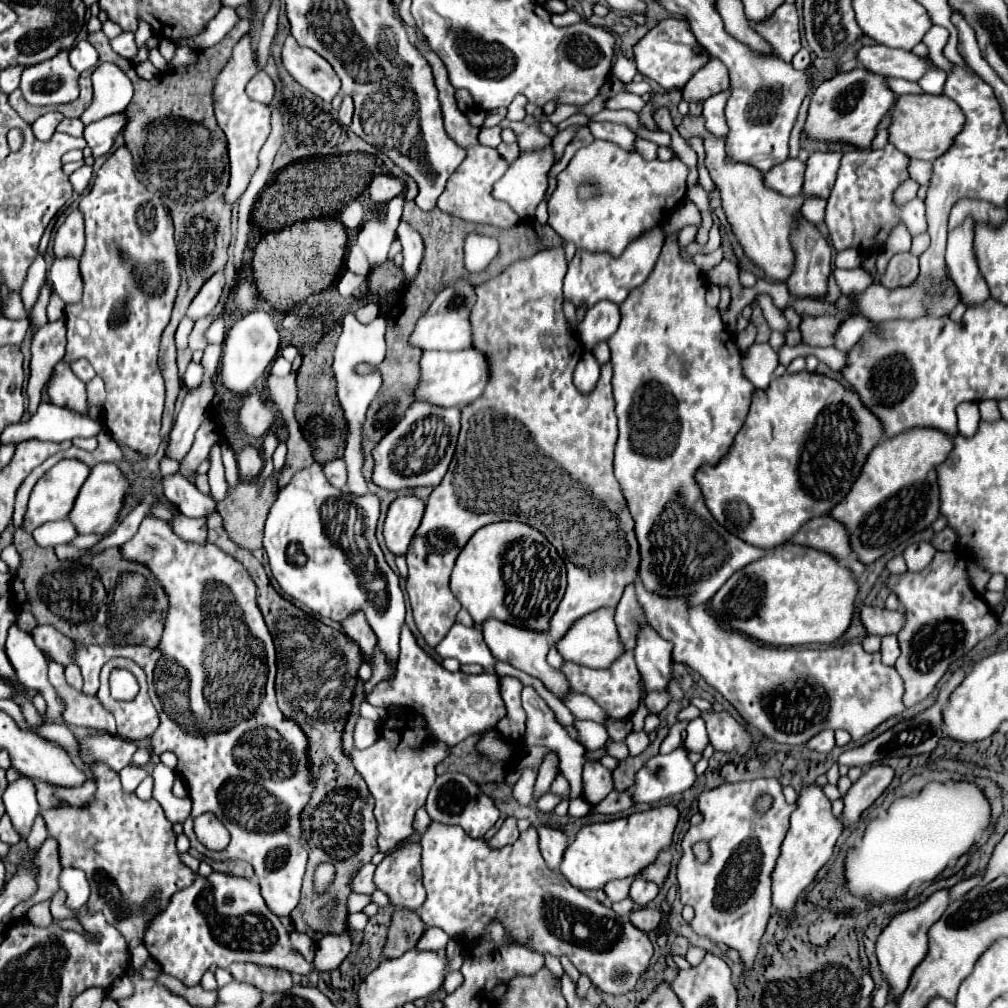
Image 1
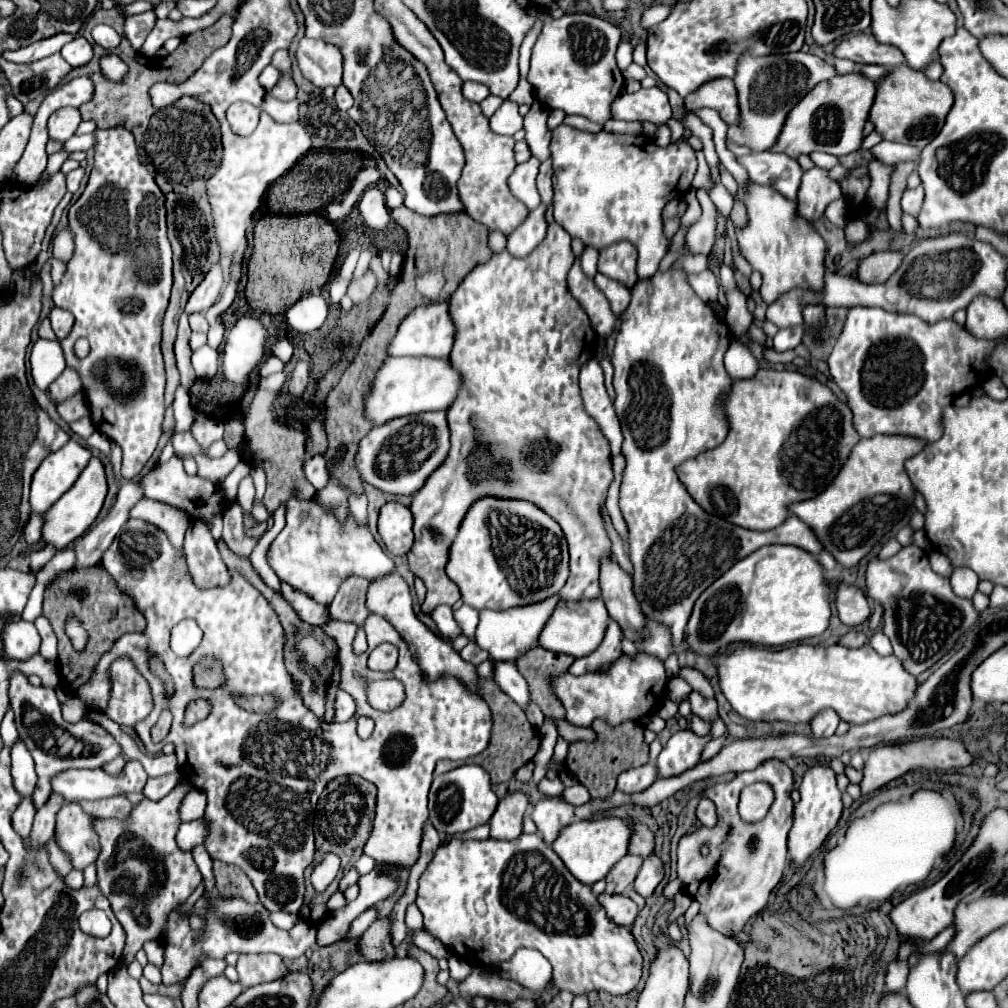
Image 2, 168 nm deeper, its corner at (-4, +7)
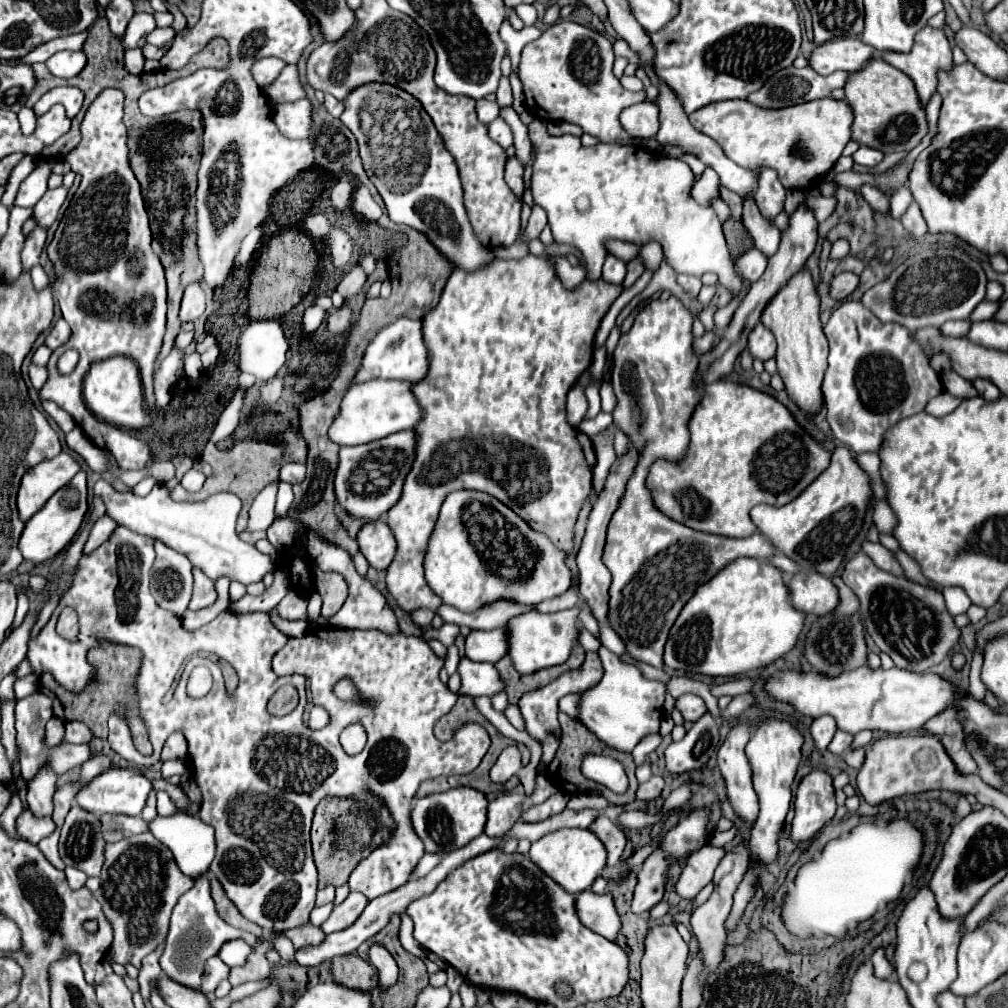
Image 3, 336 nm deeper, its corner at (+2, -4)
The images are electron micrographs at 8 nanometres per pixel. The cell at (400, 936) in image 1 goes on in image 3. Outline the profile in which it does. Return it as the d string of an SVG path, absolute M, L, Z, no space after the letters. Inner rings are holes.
M358 953L334 957L332 975L334 975L334 981L356 989L376 989L380 979L378 969Z

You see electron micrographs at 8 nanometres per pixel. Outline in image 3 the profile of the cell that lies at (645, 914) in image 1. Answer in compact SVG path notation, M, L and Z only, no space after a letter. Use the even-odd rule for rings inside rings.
M584 891L576 895L576 909L578 909L580 921L588 929L592 929L594 933L606 939L612 939L612 941L616 939L622 923L620 923L620 915L614 907L610 893L596 895L592 891Z

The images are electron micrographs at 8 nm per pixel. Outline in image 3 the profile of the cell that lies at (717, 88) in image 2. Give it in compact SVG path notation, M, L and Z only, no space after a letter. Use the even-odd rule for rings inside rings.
M832 97L816 99L810 103L800 103L800 105L786 107L786 109L770 109L770 111L758 109L756 105L750 105L748 101L742 101L742 99L728 99L728 101L710 103L690 113L688 119L694 129L712 137L724 149L726 157L730 157L740 167L754 169L754 171L758 171L760 167L772 167L776 169L778 179L786 189L798 189L798 187L814 185L820 175L824 175L836 165L846 143L852 139L850 127L854 121L854 113L846 101L838 101Z

